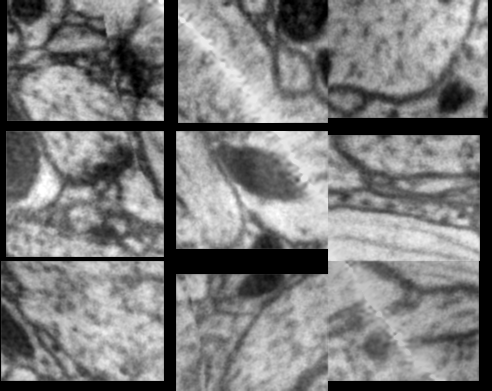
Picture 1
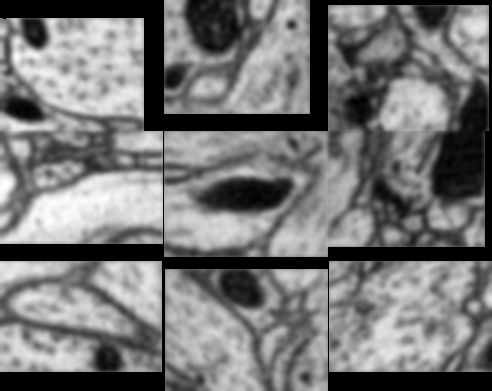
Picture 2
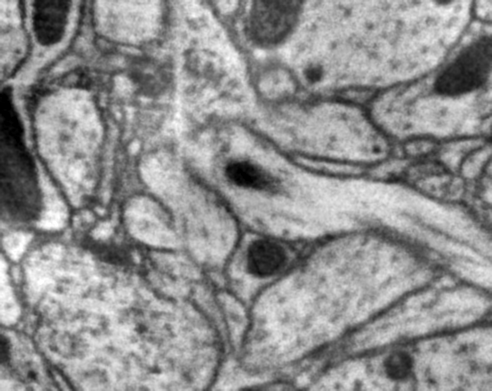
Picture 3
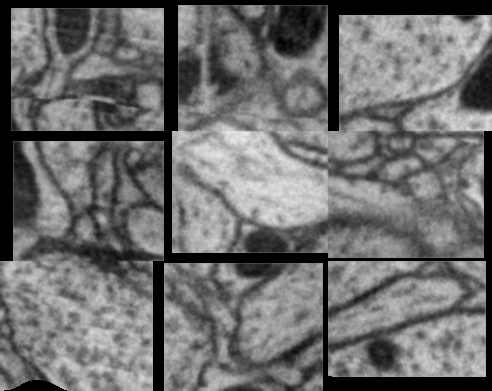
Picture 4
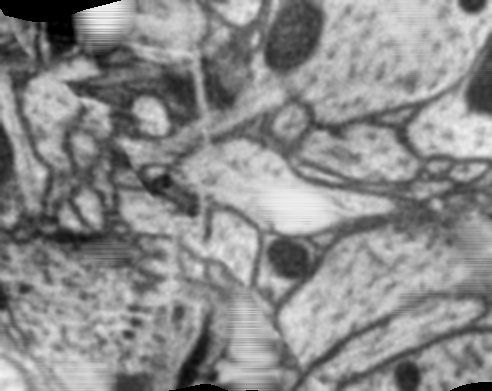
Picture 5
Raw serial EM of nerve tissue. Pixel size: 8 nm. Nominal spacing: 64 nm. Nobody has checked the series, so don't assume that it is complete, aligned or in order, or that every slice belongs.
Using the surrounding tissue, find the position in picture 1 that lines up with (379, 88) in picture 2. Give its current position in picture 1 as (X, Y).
(90, 70)

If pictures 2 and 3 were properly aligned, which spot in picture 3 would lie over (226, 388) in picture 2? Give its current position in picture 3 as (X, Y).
(277, 360)

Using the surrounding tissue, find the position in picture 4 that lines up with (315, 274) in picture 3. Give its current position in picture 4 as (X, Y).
(298, 276)

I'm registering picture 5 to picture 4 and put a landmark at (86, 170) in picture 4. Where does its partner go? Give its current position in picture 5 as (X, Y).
(67, 140)

